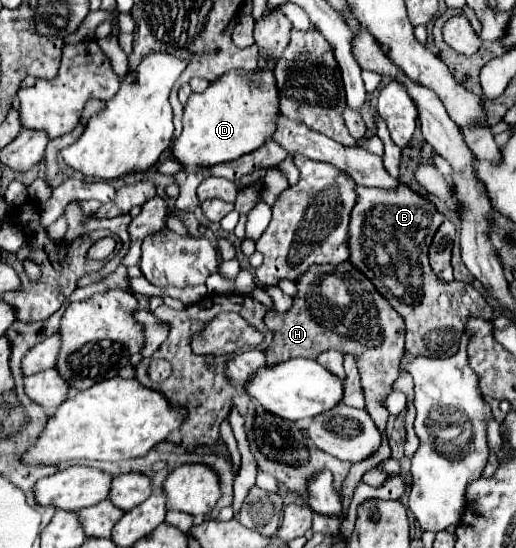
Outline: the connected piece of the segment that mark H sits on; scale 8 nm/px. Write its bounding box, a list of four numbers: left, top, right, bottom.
[264,261,404,521]

